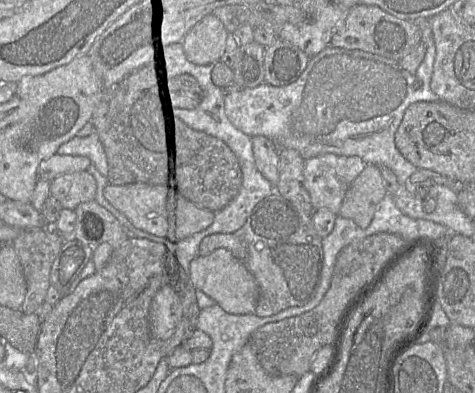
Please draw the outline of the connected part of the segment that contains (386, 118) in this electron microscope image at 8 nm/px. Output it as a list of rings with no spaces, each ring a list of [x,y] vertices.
[[[421,18],[411,22],[419,26],[421,43],[426,48],[425,57],[415,72],[410,73],[402,69],[397,61],[379,55],[328,46],[311,57],[302,74],[289,85],[273,86],[262,83],[255,88],[241,88],[237,92],[225,92],[227,117],[237,129],[250,137],[267,136],[280,148],[296,150],[304,160],[326,153],[357,156],[366,164],[389,168],[395,174],[399,188],[401,185],[409,187],[409,178],[418,168],[407,161],[397,149],[394,142],[395,132],[409,105],[418,101],[440,101],[430,88],[436,58],[430,18]]]

